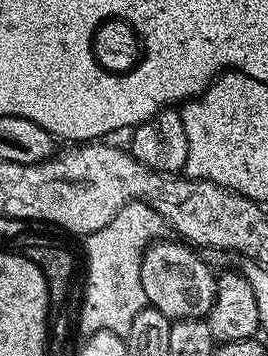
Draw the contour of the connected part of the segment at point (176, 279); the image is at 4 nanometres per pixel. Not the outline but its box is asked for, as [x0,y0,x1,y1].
[140,239,218,322]

